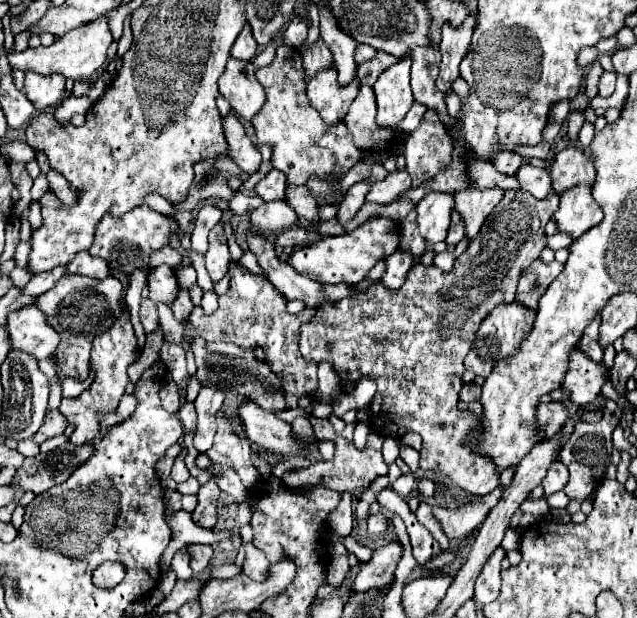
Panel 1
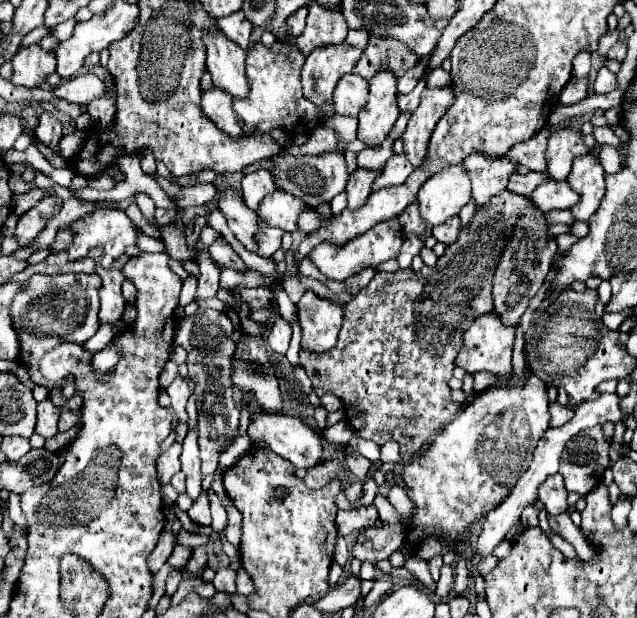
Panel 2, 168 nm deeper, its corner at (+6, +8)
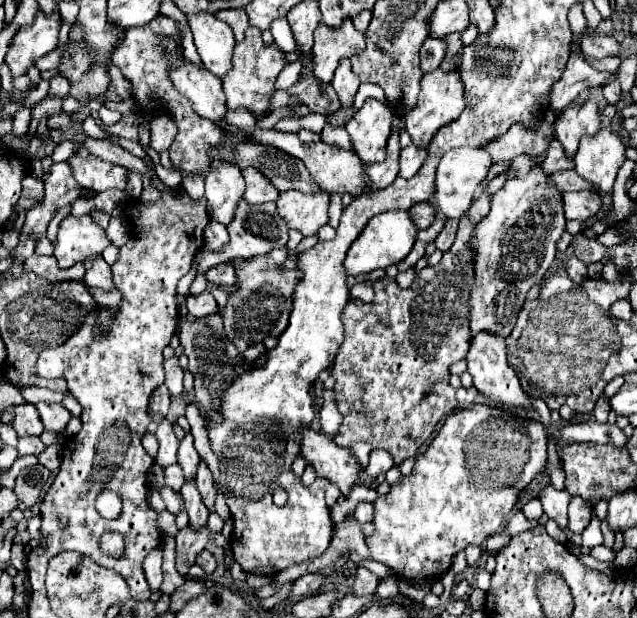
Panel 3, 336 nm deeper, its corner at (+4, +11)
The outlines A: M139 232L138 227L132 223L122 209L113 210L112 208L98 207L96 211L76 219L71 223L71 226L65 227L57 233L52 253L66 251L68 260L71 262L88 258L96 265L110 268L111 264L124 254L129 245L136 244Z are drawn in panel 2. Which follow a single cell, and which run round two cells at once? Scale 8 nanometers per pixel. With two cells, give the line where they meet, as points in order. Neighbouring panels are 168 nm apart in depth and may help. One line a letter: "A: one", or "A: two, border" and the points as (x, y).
A: two, border (70, 226), (73, 237), (66, 250)

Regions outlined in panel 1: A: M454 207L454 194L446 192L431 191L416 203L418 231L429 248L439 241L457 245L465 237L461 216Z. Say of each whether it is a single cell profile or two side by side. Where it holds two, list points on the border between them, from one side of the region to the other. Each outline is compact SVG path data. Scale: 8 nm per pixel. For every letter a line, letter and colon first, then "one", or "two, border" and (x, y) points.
A: two, border (453, 209), (449, 217), (449, 226), (444, 240)

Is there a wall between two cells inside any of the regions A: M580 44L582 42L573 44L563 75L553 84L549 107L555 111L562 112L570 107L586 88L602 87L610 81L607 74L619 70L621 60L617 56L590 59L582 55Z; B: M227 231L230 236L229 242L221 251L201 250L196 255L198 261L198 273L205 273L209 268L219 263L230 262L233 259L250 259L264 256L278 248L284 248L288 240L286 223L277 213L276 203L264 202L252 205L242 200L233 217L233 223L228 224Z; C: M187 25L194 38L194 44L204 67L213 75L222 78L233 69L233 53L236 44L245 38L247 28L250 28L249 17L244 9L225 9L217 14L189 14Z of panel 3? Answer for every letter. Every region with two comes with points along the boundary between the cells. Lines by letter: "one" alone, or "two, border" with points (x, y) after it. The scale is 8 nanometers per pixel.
A: two, border (585, 56), (584, 58), (591, 65), (607, 73)
B: one
C: two, border (214, 15), (228, 25), (237, 42)

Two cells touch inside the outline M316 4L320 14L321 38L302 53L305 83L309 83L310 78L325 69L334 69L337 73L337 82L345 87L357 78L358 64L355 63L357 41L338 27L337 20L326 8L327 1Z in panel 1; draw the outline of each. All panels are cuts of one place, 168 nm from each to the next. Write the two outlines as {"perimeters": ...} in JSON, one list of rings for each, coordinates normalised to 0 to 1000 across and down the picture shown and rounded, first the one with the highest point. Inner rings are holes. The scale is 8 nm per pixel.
{"perimeters":[[[[513,2],[496,6],[499,8],[499,23],[502,23],[502,63],[520,81],[521,112],[529,118],[529,133],[542,141],[560,126],[562,104],[557,102],[560,66],[531,44],[529,32],[512,13]]],[[[504,63],[495,71],[488,71],[477,86],[474,86],[474,105],[479,112],[477,129],[485,134],[487,126],[501,120],[510,112],[523,110],[523,94],[520,81]]]]}

